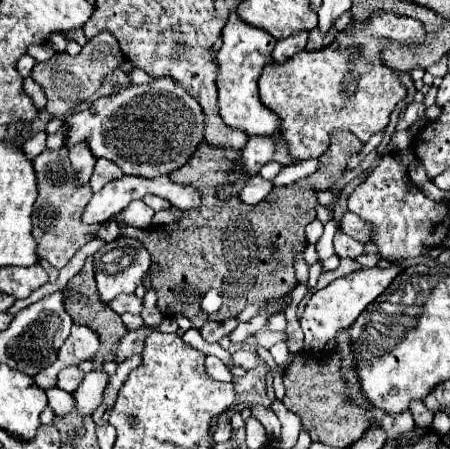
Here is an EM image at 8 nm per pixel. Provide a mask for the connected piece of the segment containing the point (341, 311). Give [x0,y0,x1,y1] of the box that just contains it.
[300,263,404,353]

